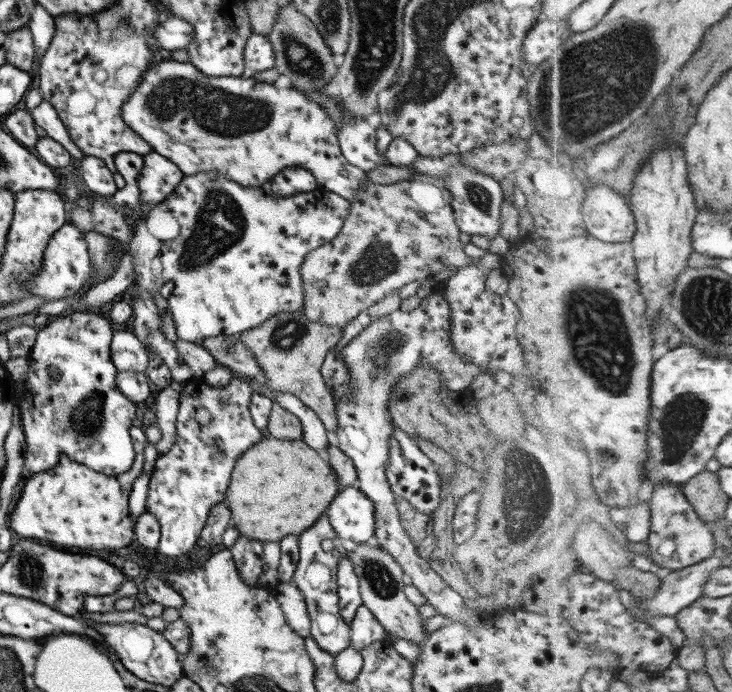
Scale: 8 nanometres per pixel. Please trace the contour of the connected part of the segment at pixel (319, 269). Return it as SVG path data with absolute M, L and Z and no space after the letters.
M415 173L409 180L399 181L389 185L373 183L367 179L365 182L361 182L355 198L351 198L349 202L349 210L347 216L343 219L342 227L339 229L339 233L331 239L327 244L321 245L307 253L307 256L303 258L301 266L299 266L299 274L301 275L301 285L303 285L303 297L304 302L301 312L303 316L311 322L319 323L320 325L327 327L335 327L336 329L342 329L351 319L355 318L361 311L366 310L372 304L377 303L379 300L393 293L395 290L399 290L401 286L413 282L413 280L423 280L427 275L433 275L443 268L461 268L463 265L467 265L471 262L471 258L463 252L463 243L458 241L458 226L455 224L452 215L452 198L449 196L447 189L443 188L443 181L441 179L435 179L427 175L427 173Z

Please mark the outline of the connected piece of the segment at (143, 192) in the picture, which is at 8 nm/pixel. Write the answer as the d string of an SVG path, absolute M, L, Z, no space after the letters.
M155 152L143 156L143 167L136 178L139 202L143 206L166 200L183 177L179 168Z

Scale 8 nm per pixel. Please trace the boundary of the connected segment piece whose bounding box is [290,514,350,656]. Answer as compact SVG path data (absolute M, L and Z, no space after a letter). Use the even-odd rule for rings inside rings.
M325 514L319 516L317 524L307 528L303 534L298 535L298 562L290 579L293 585L303 595L310 620L308 637L314 640L320 650L326 653L337 654L350 646L349 625L341 620L337 608L336 571L338 563L344 556L341 540L331 529Z

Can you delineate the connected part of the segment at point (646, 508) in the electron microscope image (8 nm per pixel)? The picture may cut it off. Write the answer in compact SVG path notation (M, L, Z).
M643 501L631 508L612 508L610 519L632 543L649 541L652 528L652 502Z

